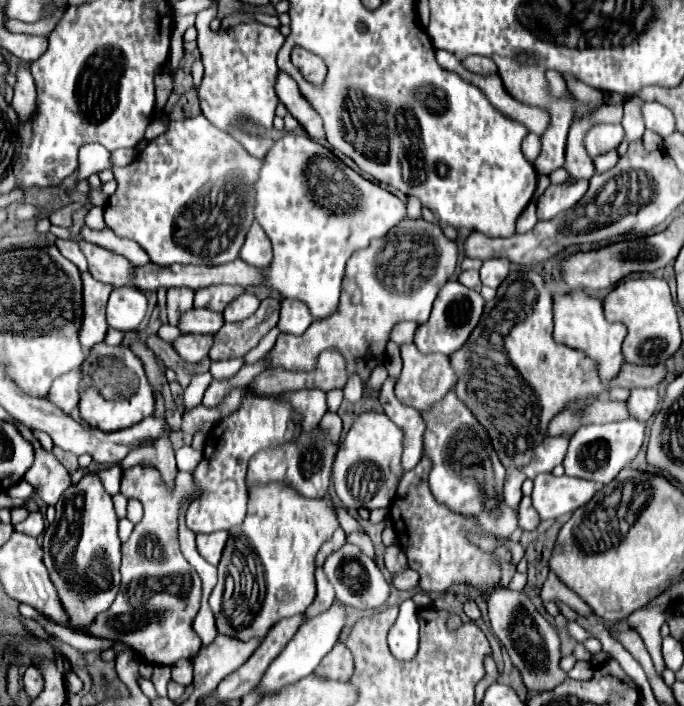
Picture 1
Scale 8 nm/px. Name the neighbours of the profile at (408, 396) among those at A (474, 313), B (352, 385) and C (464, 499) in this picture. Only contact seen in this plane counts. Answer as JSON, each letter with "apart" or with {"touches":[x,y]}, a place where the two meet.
{"A":{"touches":[430,353]},"B":"apart","C":{"touches":[437,402]}}

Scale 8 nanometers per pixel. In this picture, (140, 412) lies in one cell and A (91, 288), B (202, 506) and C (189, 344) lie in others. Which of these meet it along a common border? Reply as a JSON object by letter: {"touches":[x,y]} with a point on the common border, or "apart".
{"A":{"touches":[94,345]},"B":"apart","C":"apart"}

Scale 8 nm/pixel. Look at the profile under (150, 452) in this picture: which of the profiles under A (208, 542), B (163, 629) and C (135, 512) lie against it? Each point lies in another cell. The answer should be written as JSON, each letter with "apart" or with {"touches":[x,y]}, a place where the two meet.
{"A":"apart","B":{"touches":[163,480]},"C":"apart"}

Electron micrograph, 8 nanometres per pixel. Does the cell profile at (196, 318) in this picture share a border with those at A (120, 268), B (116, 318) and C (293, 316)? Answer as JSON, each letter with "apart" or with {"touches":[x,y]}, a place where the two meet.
{"A":"apart","B":"apart","C":"apart"}

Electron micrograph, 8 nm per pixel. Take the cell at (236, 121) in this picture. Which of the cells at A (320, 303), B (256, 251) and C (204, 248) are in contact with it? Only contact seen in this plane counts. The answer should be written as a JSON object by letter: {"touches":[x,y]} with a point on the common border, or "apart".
{"A":{"touches":[267,150]},"B":"apart","C":{"touches":[231,136]}}

